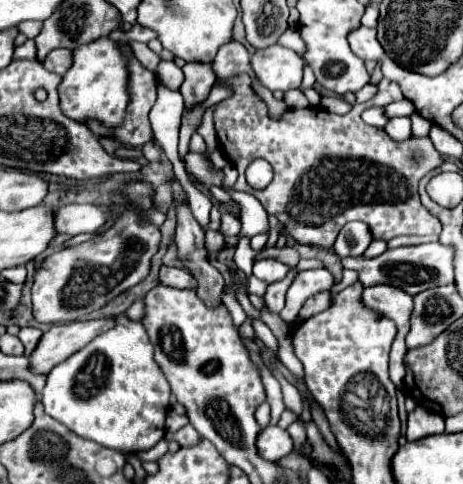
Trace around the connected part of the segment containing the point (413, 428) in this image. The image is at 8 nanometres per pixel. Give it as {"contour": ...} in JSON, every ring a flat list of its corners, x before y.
{"contour":[[417,406,408,413,406,439,416,441,444,431,444,417,436,411]]}

